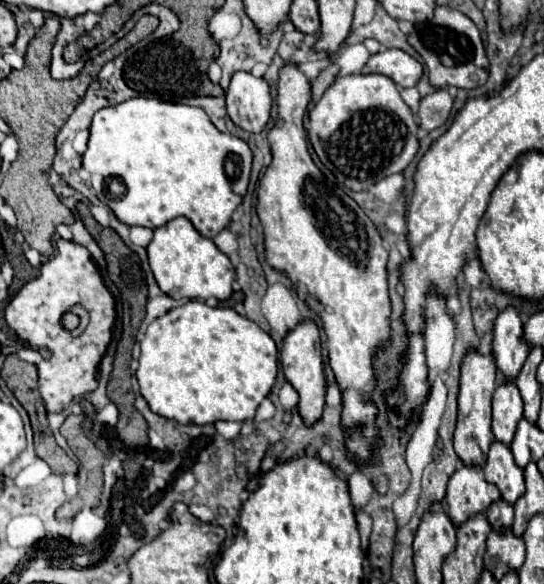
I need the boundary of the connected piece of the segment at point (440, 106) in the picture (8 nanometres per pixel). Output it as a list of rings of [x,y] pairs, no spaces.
[[[437,89],[435,93],[427,95],[419,103],[419,123],[423,129],[437,129],[441,127],[447,117],[451,115],[453,107],[453,97],[445,89]]]

